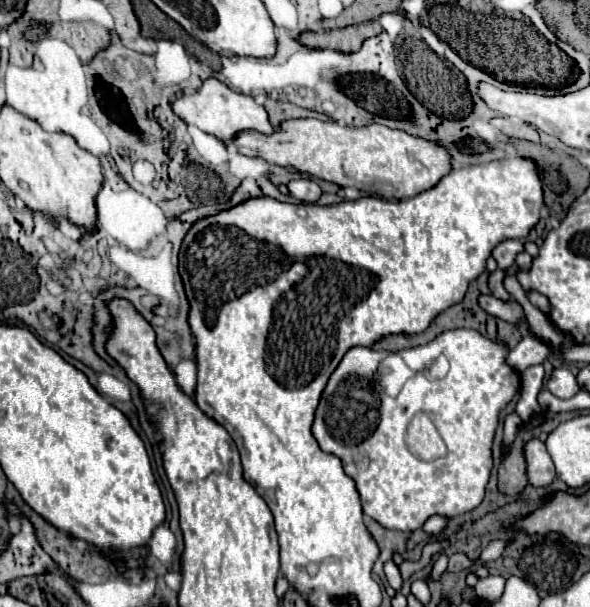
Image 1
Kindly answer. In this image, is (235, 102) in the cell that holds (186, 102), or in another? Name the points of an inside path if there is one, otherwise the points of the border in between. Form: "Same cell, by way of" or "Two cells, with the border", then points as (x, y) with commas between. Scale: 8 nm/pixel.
Same cell, by way of (199, 101), (232, 105)

